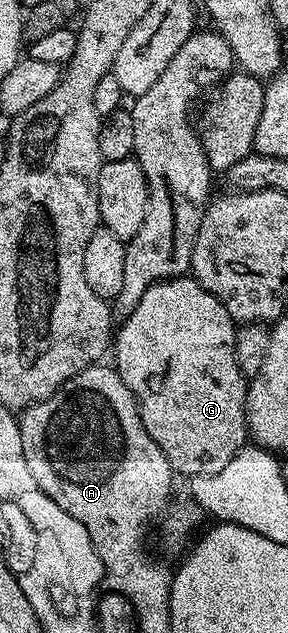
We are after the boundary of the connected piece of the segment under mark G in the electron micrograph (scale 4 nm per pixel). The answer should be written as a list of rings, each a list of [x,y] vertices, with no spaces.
[[[185,275],[182,277],[172,277],[169,281],[158,281],[156,284],[152,285],[144,295],[142,299],[138,299],[138,305],[134,307],[134,311],[130,311],[130,315],[126,318],[123,318],[119,322],[118,328],[114,333],[114,353],[116,349],[116,362],[114,362],[114,368],[117,373],[120,374],[120,378],[126,383],[126,387],[133,395],[136,396],[136,406],[140,409],[140,418],[142,423],[146,427],[146,431],[150,435],[150,439],[154,439],[154,443],[158,443],[158,447],[162,447],[162,455],[166,455],[166,459],[172,464],[173,470],[177,474],[185,473],[188,479],[194,477],[201,477],[202,475],[218,475],[218,471],[222,471],[222,467],[226,467],[226,463],[230,463],[230,459],[234,459],[234,455],[238,455],[240,449],[245,448],[246,442],[249,440],[248,436],[248,425],[243,421],[244,420],[244,408],[246,407],[246,395],[248,394],[248,383],[249,378],[246,378],[242,375],[242,371],[238,367],[238,359],[234,359],[234,335],[238,328],[237,322],[232,320],[230,311],[226,311],[226,307],[221,301],[216,298],[214,295],[210,295],[210,291],[206,291],[206,287],[202,287],[196,278],[191,275]]]

